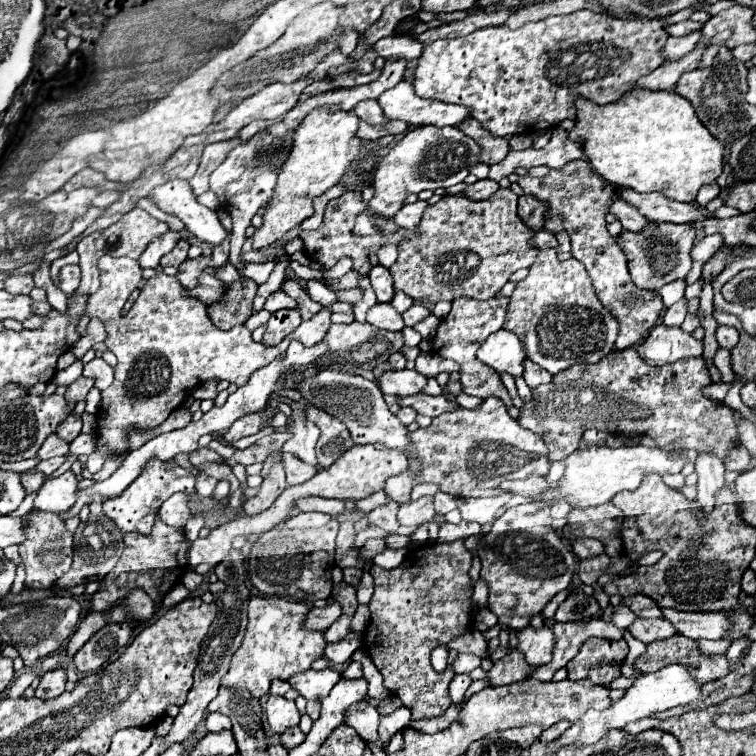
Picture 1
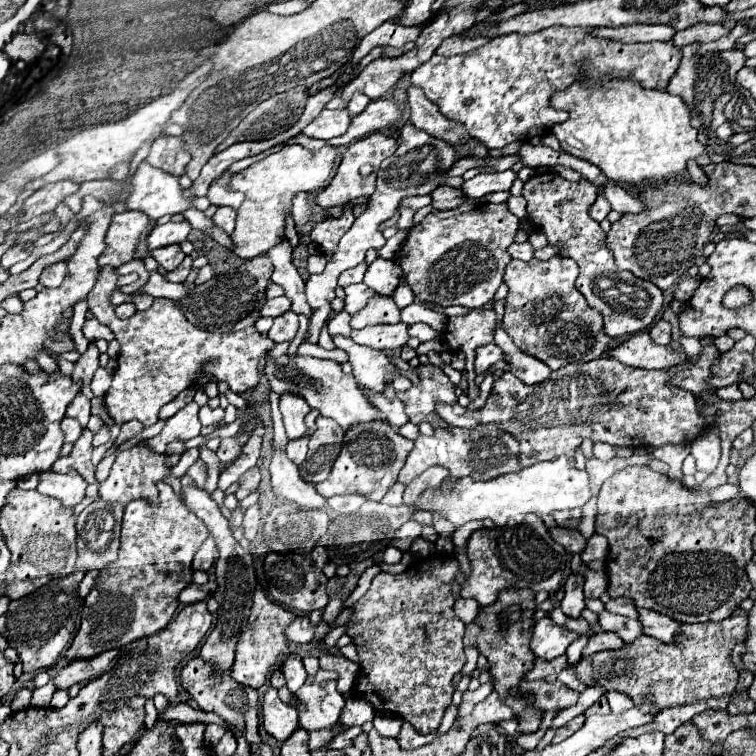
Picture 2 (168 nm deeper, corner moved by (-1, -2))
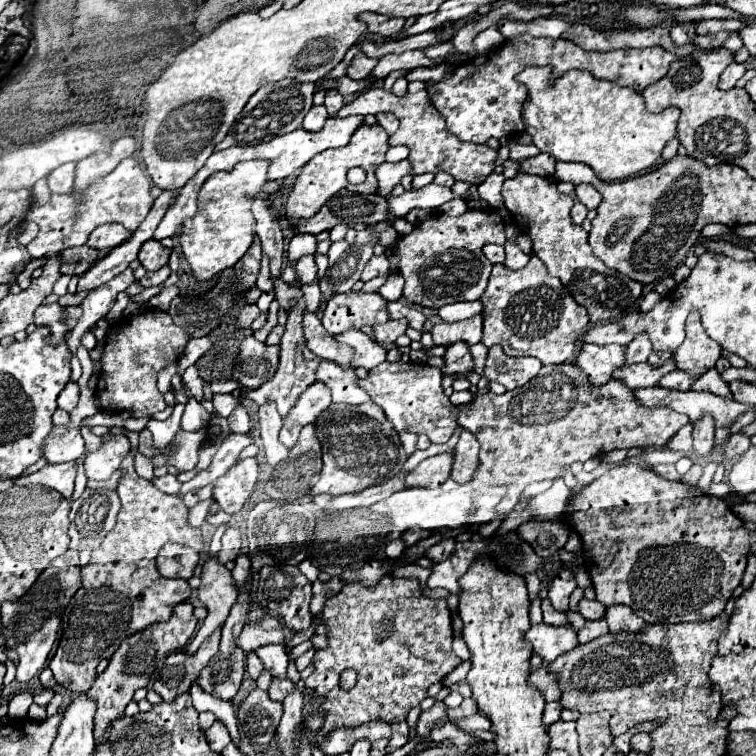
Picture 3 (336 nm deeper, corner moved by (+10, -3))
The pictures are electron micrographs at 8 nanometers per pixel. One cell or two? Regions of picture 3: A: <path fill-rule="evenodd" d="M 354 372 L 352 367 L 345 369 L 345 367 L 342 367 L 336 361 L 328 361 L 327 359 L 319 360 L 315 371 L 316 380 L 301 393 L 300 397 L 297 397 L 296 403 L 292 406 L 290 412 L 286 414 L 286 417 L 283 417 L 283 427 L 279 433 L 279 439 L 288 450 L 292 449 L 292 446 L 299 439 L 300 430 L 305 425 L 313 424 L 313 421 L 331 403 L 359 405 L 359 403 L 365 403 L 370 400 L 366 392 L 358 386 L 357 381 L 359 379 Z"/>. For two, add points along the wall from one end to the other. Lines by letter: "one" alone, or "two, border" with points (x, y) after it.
A: two, border (316, 380), (320, 380), (327, 386), (333, 402)

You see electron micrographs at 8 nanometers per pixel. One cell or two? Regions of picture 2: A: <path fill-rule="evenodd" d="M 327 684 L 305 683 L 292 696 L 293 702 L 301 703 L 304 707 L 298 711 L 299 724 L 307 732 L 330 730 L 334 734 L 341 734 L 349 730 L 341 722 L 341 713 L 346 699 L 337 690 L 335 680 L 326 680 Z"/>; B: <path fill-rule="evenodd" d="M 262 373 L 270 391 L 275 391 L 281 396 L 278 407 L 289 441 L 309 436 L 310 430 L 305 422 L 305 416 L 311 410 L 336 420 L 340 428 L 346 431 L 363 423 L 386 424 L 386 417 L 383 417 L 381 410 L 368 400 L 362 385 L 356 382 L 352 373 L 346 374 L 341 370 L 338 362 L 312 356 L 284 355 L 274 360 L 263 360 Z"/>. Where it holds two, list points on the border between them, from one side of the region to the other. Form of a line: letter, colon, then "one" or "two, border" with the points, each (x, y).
A: one
B: two, border (279, 394), (289, 392), (298, 395), (312, 409)

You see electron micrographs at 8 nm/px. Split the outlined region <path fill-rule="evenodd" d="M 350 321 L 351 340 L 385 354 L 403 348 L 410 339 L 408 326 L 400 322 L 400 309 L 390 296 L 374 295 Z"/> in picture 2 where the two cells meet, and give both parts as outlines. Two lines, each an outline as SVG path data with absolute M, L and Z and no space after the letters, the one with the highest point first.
M374 295L364 309L352 314L352 329L373 325L395 325L400 322L400 309L390 296Z
M403 322L395 325L373 325L362 329L351 329L351 340L362 346L390 354L392 350L403 348L410 339L408 326Z

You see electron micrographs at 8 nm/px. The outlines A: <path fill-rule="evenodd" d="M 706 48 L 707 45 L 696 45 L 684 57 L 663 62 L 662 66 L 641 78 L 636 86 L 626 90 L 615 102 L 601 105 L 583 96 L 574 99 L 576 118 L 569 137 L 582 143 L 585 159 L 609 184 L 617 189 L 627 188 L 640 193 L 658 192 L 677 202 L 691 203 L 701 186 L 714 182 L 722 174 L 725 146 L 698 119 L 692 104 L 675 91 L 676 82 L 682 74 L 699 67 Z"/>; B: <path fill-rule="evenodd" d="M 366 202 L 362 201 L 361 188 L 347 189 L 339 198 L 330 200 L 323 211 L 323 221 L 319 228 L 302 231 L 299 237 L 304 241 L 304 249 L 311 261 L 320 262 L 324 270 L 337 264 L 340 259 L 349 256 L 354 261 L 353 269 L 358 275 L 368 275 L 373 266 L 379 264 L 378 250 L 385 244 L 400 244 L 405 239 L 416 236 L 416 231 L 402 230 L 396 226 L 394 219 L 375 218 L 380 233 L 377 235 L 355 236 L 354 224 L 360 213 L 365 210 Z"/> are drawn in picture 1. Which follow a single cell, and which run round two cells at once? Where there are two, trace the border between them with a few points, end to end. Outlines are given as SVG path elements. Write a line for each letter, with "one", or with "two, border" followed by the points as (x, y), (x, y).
A: two, border (637, 86), (657, 90), (674, 89)
B: one

